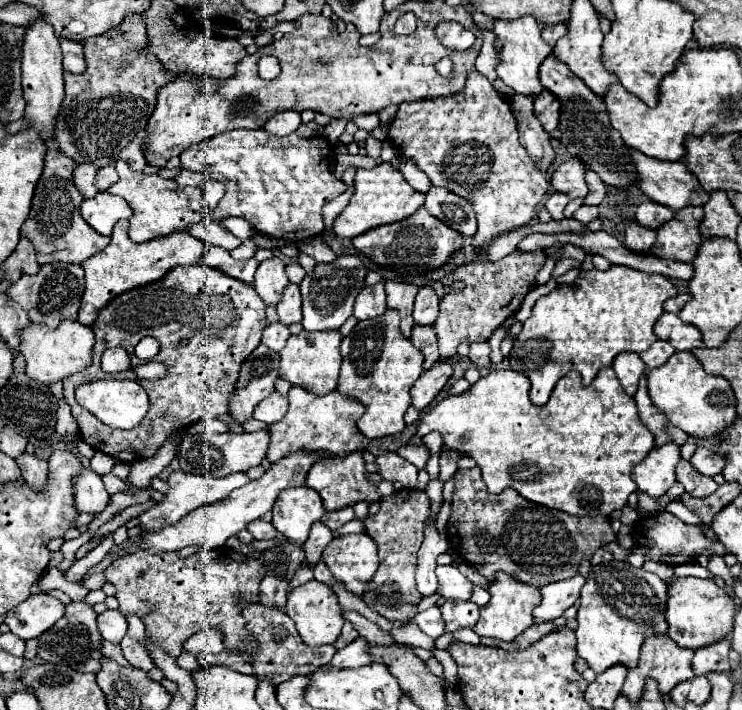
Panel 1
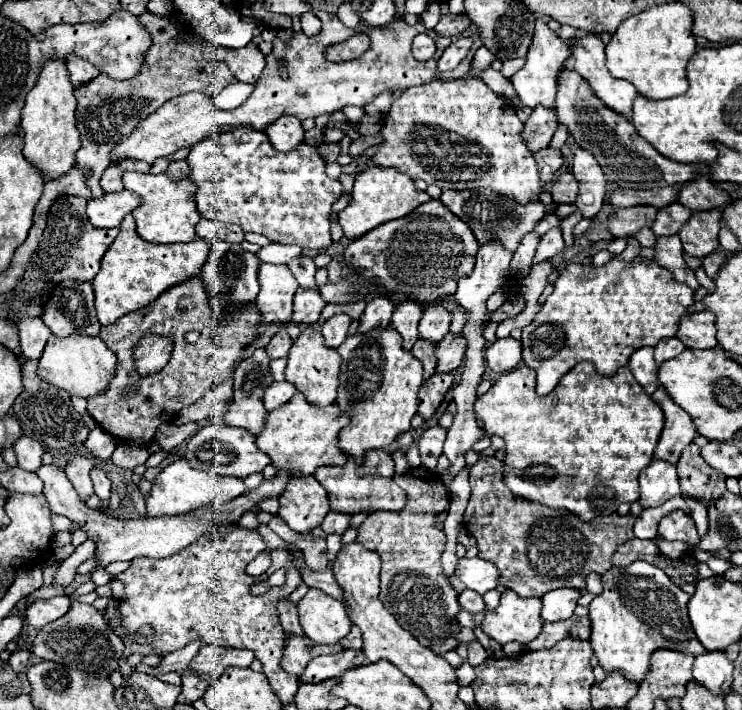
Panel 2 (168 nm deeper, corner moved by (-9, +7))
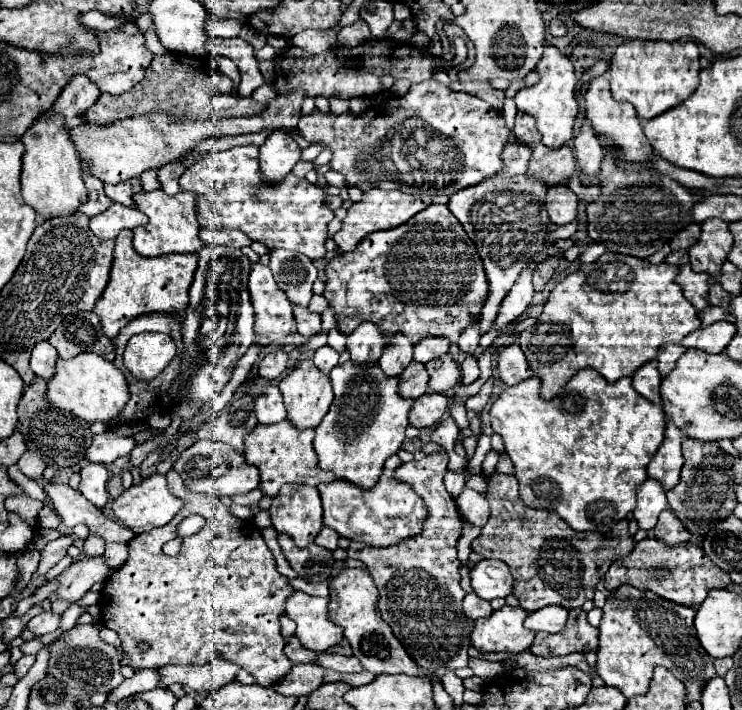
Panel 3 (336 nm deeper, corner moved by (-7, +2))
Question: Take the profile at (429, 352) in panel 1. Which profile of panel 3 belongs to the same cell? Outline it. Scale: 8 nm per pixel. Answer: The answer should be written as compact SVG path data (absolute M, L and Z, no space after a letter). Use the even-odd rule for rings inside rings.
M412 361L406 371L402 371L402 395L418 399L428 391L428 373L426 367L418 361Z

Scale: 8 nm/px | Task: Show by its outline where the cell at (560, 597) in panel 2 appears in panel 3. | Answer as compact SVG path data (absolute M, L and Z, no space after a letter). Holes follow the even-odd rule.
M548 605L548 607L542 607L528 615L526 627L534 633L538 633L538 631L558 633L566 625L566 619L568 619L568 609L558 607L558 605Z

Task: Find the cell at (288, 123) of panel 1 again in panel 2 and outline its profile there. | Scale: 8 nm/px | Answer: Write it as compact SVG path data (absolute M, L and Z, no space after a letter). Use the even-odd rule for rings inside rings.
M296 116L278 118L272 126L266 128L266 134L270 138L270 144L284 154L292 152L304 140L304 130Z

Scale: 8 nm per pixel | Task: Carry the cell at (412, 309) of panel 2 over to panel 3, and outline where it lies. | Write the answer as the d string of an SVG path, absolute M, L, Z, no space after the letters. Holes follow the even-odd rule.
M404 333L390 335L390 343L384 347L378 365L386 375L400 375L406 363L412 361L412 345Z

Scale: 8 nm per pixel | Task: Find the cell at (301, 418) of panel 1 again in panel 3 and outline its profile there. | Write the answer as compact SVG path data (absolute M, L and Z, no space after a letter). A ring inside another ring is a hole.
M284 419L274 425L256 425L250 435L246 437L244 457L248 463L256 465L260 469L260 489L274 497L278 495L280 487L286 483L306 483L306 485L318 485L334 481L336 475L332 471L324 471L318 465L318 455L312 447L314 429L296 429L290 419Z

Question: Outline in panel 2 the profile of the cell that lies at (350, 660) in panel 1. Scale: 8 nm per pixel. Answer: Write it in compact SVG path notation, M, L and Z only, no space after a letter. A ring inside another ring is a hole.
M344 650L344 652L332 654L332 656L314 658L312 662L308 662L304 674L300 676L300 682L302 684L316 684L316 682L322 682L322 680L328 680L328 678L338 678L352 666L352 660L358 654L360 654L358 650L356 652Z

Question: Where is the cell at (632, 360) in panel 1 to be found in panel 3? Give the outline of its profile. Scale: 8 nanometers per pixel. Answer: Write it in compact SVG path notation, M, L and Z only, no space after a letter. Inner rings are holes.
M656 359L642 365L634 375L632 375L632 385L634 389L646 397L648 401L652 403L660 403L660 373L658 373L658 367L656 367Z

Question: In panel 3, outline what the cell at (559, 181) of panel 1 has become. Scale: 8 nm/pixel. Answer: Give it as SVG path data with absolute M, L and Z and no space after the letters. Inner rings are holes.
M554 185L548 189L546 195L546 211L550 215L550 221L556 225L564 225L574 221L578 213L578 197L576 193L566 185Z

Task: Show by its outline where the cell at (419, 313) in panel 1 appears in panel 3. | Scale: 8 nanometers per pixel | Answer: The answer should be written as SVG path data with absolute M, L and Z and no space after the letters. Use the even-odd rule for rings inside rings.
M428 337L422 339L418 345L414 345L414 361L420 363L428 363L432 359L438 359L440 355L444 355L448 351L448 339L444 337Z

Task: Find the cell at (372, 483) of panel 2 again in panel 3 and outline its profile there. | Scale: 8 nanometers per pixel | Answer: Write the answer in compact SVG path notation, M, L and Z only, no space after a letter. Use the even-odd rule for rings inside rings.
M392 455L382 467L378 483L370 489L356 487L346 479L336 479L332 483L320 483L318 491L324 507L324 525L338 531L342 537L364 541L374 547L394 545L406 537L420 533L422 521L426 519L426 509L422 499L404 483L394 479L394 469L400 467L400 457Z

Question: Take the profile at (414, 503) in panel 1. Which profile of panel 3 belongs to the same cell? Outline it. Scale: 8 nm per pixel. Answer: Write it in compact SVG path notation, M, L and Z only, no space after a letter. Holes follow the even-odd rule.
M446 455L424 457L422 461L402 463L394 477L396 481L408 483L426 505L428 517L418 535L402 539L390 547L370 547L366 543L352 541L348 557L366 563L370 575L380 591L380 613L382 619L392 627L394 635L406 647L410 657L418 661L426 671L434 673L440 667L456 671L468 665L468 647L472 627L466 623L462 611L464 591L460 587L460 561L456 557L456 541L462 533L462 517L456 501L444 487L444 471L448 465Z

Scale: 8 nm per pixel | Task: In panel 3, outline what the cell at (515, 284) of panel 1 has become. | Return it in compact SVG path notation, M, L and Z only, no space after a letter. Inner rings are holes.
M448 353L426 363L426 371L430 375L428 389L434 393L446 393L460 381L460 367Z

